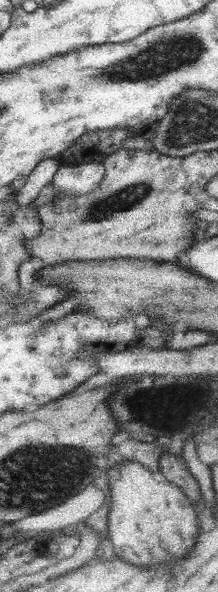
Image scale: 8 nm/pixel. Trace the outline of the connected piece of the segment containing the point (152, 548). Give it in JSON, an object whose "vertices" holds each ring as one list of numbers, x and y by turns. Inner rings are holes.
{"vertices":[[123,460,116,464,111,471,106,472,103,481,111,500,106,516,107,539,113,546,114,556,134,566,150,566,150,564,158,566,160,562,172,562,176,558,186,556,184,552,188,552,194,546,198,526,196,526,196,514,188,498,175,484,161,479,158,474,131,460]]}

